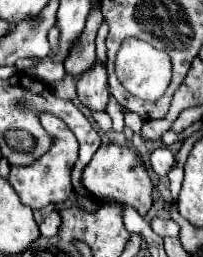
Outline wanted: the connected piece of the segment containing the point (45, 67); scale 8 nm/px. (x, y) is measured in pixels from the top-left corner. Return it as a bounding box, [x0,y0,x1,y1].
[27,57,65,85]

